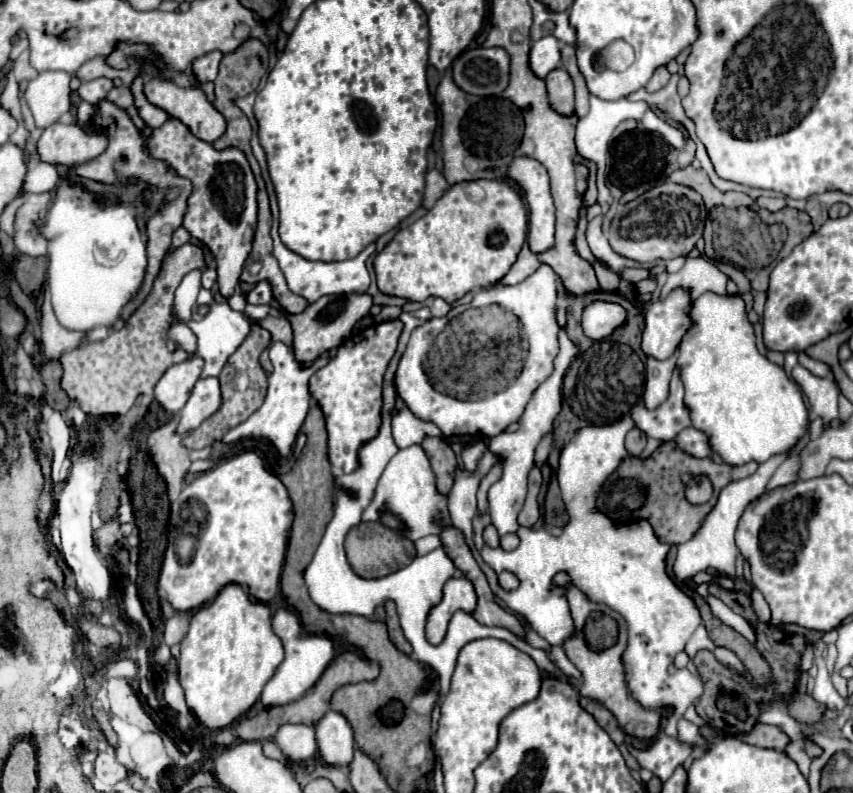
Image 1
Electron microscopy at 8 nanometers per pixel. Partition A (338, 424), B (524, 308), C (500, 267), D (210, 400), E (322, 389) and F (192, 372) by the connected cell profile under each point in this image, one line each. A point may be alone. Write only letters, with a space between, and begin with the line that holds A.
A E
B
C
D
F

